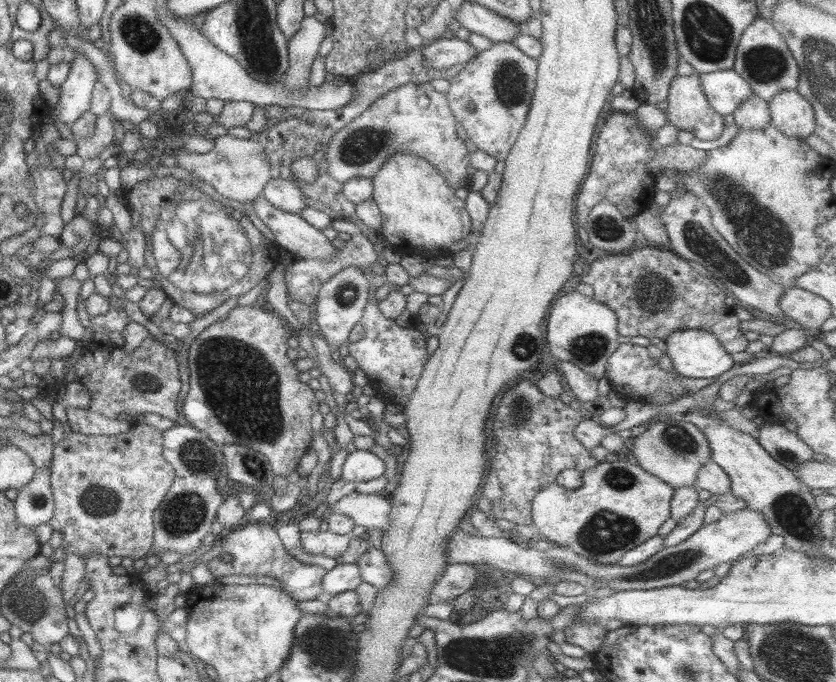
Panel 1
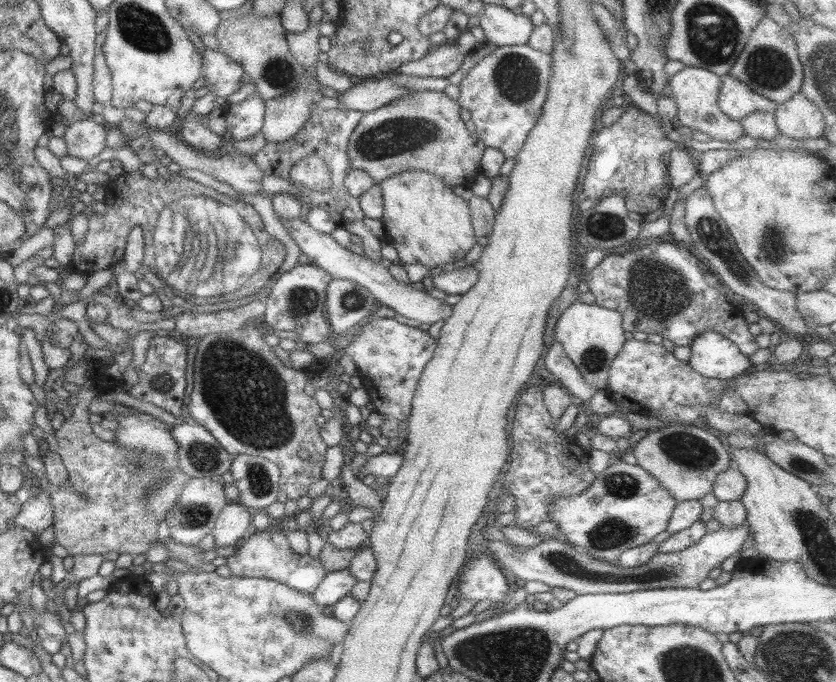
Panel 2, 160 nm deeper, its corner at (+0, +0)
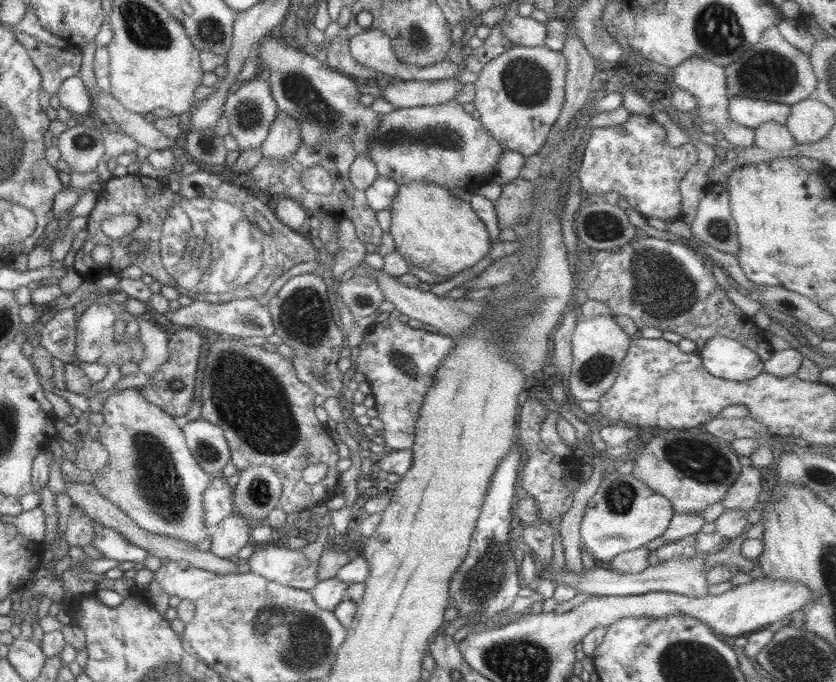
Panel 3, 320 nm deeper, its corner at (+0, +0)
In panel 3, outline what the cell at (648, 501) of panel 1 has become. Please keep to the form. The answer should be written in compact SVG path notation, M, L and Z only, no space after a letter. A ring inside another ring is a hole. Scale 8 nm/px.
M611 467L603 474L597 490L586 504L579 525L582 550L595 562L606 565L617 554L642 548L663 534L673 515L666 498L649 490L632 473L621 475L621 471Z

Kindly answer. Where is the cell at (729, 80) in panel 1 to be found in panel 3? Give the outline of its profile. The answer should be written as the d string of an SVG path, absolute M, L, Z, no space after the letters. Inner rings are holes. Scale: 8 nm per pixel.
M729 96L727 110L731 122L753 129L762 122L778 122L784 125L790 105L747 96Z

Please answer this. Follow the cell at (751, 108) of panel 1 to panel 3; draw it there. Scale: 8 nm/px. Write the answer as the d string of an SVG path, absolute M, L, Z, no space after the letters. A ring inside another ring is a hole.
M762 122L753 128L754 144L772 155L777 151L789 150L796 145L795 139L789 134L785 125L778 122Z

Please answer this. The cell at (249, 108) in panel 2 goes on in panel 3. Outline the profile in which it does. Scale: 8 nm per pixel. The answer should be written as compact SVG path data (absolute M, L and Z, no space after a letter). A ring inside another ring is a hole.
M254 78L237 84L226 96L222 108L222 115L229 123L229 134L237 143L237 150L259 148L278 111L266 80Z

